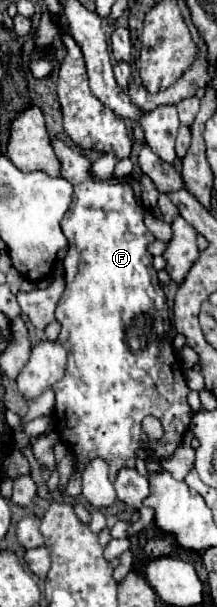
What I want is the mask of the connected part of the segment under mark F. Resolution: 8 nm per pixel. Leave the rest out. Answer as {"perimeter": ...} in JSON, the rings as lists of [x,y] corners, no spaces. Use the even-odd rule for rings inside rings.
{"perimeter":[[[54,139],[52,145],[62,165],[60,177],[74,187],[70,209],[62,219],[62,231],[68,239],[64,257],[66,289],[56,305],[56,321],[62,325],[58,343],[68,351],[68,367],[66,377],[52,387],[56,395],[54,429],[62,443],[74,453],[80,473],[92,459],[102,457],[110,467],[110,481],[114,481],[122,467],[134,467],[140,447],[152,449],[160,459],[168,459],[174,453],[194,415],[186,401],[190,389],[172,351],[168,307],[162,301],[160,287],[152,285],[152,255],[146,247],[154,241],[154,235],[144,225],[144,213],[134,199],[132,187],[126,177],[112,177],[108,181],[94,179],[90,173],[90,159],[84,153],[76,147],[68,147],[60,139]],[[146,415],[154,415],[162,421],[164,437],[160,441],[150,441],[140,429]]]}

